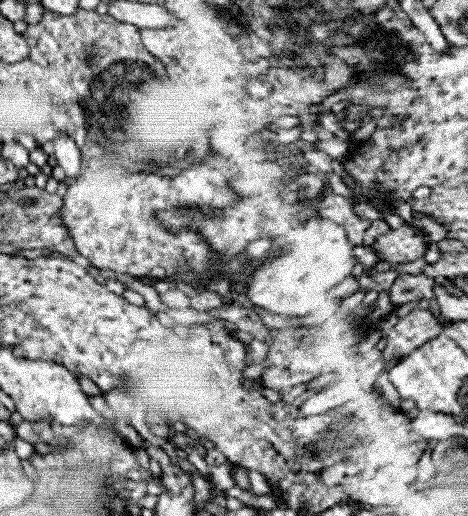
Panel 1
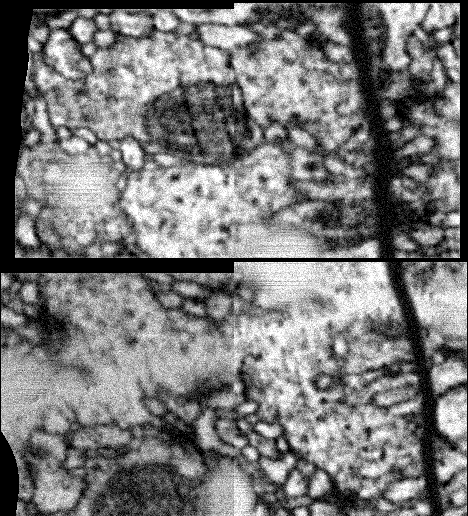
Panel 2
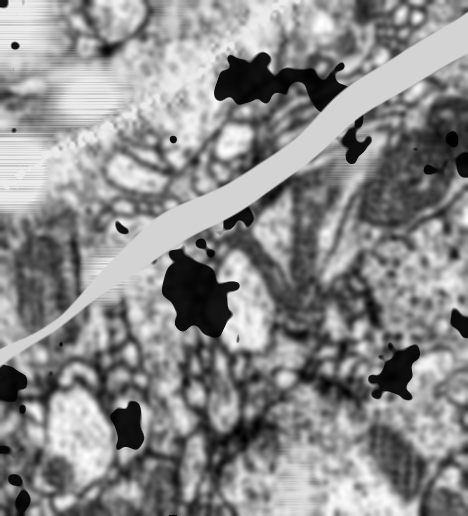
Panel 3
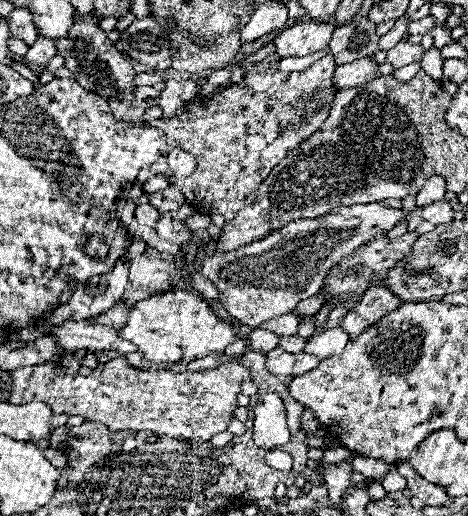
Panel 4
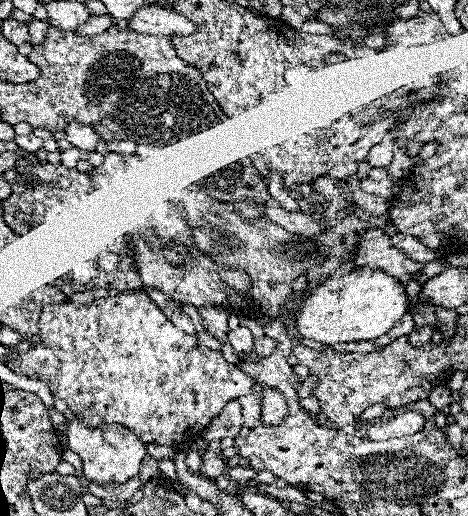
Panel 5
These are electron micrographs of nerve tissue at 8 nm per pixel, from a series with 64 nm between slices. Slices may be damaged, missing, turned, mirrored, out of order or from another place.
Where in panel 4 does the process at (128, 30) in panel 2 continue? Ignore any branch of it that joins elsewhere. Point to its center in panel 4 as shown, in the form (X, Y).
(403, 54)

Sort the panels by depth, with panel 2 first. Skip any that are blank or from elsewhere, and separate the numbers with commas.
2, 1, 5, 3, 4

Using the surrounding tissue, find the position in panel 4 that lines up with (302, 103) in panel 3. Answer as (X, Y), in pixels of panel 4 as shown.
(376, 276)

